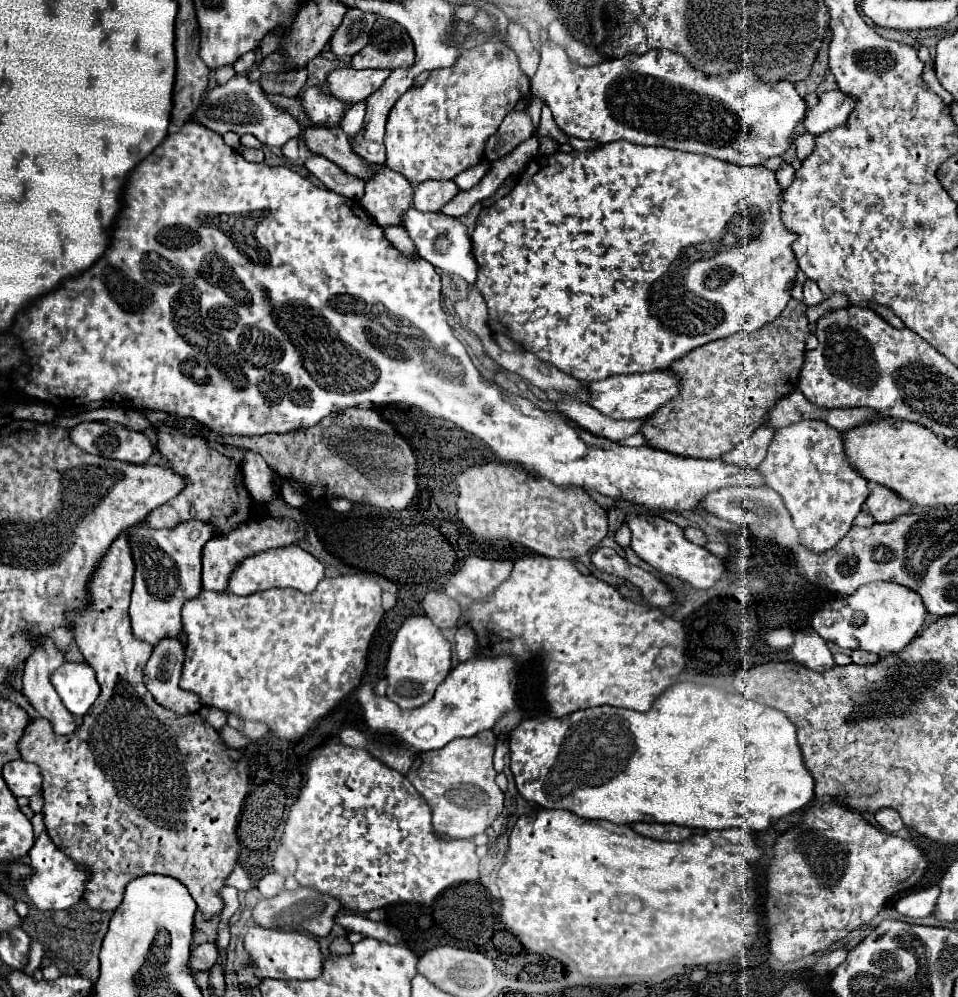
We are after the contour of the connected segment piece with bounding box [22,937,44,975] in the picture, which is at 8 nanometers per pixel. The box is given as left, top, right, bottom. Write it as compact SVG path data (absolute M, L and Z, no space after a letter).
M30 937L30 953L28 953L28 963L26 967L22 969L22 973L26 975L32 975L40 963L42 963L42 955L44 955L44 947L42 947L42 941L36 939L36 937Z

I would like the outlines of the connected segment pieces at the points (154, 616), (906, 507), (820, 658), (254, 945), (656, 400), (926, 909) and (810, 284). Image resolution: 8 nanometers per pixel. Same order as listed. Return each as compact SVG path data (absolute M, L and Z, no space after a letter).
M184 521L182 525L176 525L172 529L150 529L148 525L132 525L128 531L130 551L134 559L134 589L132 589L132 603L130 603L130 623L132 631L138 639L148 641L150 645L156 645L164 635L178 637L182 633L180 625L180 609L184 601L190 597L196 597L200 589L200 555L206 541L210 541L216 535L216 529L204 521Z
M876 485L872 489L872 493L866 499L866 507L870 515L876 519L876 523L894 521L896 517L906 515L912 509L908 501L896 497L896 493L892 493L890 489L884 489L882 485Z
M802 629L796 633L792 645L792 657L796 663L806 665L812 671L826 671L834 667L834 657L826 641L814 629Z
M252 925L244 935L244 949L254 959L254 975L262 979L316 979L322 973L322 951L314 936L295 931L284 932Z
M650 371L650 373L634 373L634 375L612 375L602 381L594 381L588 385L588 405L598 409L600 413L612 419L644 419L654 413L660 405L672 399L678 393L680 379L668 371Z
M930 887L930 889L916 891L916 893L900 897L894 903L894 907L900 915L906 915L906 917L914 917L914 919L928 917L934 911L936 897L938 897L938 887Z
M806 279L806 283L804 283L804 303L808 307L814 307L814 305L820 305L824 299L826 299L826 295L820 291L820 287L812 279Z

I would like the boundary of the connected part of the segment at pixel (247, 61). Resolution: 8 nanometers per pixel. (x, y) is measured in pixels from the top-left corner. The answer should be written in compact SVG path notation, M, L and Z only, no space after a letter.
M250 51L242 55L234 64L234 70L236 73L241 73L249 69L256 62L255 51Z

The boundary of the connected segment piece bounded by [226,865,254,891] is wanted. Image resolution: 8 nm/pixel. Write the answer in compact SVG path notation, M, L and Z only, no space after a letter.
M236 865L236 867L234 867L234 873L228 877L228 881L226 881L226 883L228 883L228 885L232 885L232 887L236 887L238 891L250 891L250 889L254 889L252 881L248 879L246 871L244 871L240 865Z

